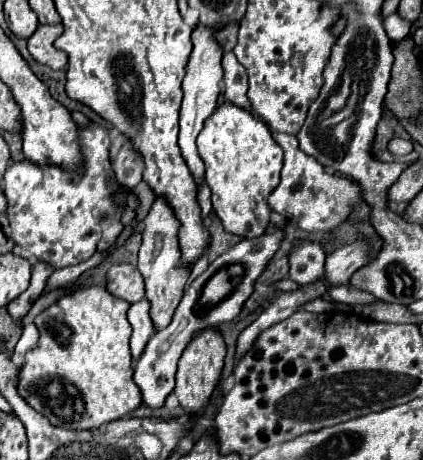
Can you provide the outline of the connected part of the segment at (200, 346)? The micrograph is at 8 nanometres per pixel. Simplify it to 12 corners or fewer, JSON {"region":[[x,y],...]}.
{"region":[[217,327],[193,335],[179,359],[175,395],[199,413],[225,359]]}

